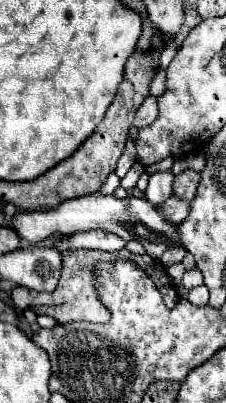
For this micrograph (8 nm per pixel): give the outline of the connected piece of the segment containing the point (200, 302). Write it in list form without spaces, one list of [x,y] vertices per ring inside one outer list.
[[[197,286],[197,288],[191,288],[189,294],[187,294],[187,300],[191,304],[197,304],[197,306],[205,306],[207,300],[209,300],[209,292],[207,292],[207,286]]]

